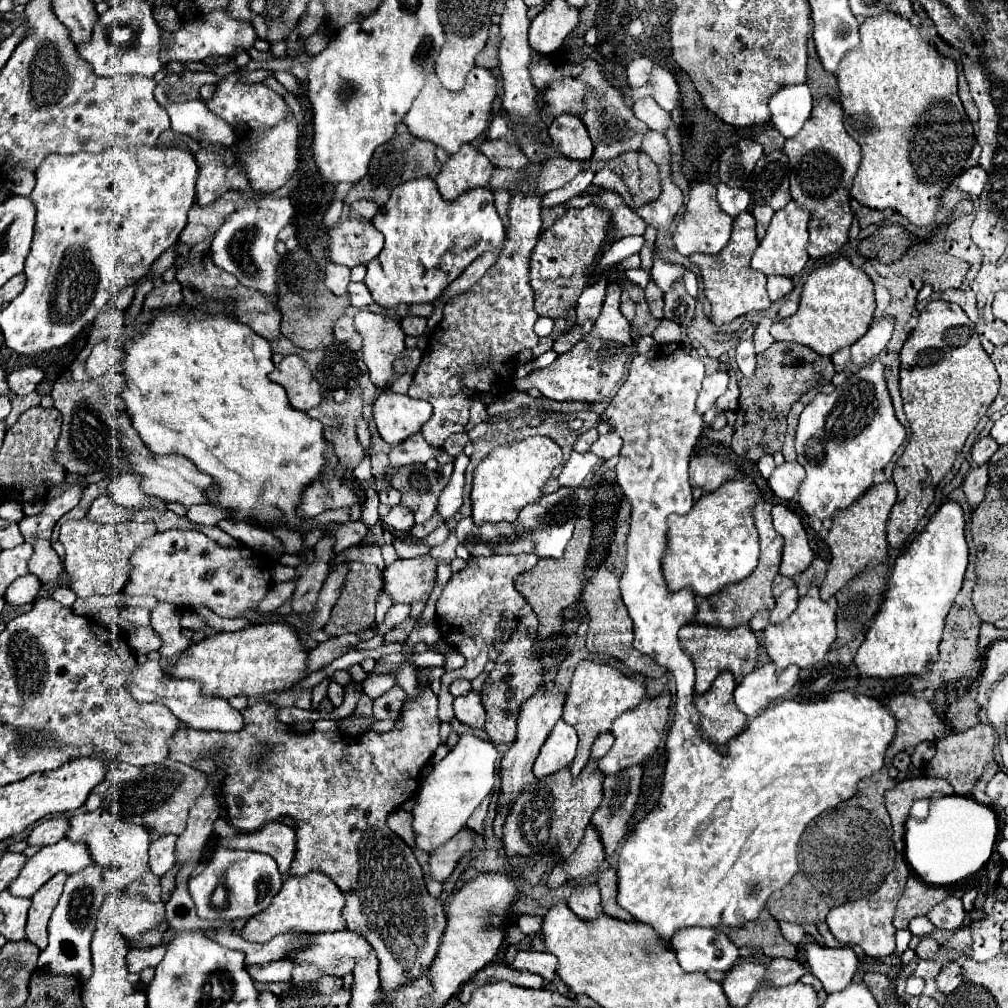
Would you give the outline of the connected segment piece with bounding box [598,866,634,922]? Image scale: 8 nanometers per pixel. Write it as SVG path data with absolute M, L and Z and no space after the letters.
M604 868L598 876L598 888L600 888L600 894L602 894L602 908L608 916L614 916L618 920L634 920L630 912L626 912L624 908L618 906L616 902L616 894L618 894L618 876L616 876L616 870L614 868Z

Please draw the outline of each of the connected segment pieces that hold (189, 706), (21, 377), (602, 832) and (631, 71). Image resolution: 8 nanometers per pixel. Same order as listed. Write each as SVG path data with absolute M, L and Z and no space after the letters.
M146 660L144 664L138 664L134 674L132 674L132 680L126 684L126 688L130 690L134 700L138 700L138 702L160 702L168 710L172 710L172 714L176 718L180 718L182 722L186 722L188 726L192 726L196 730L238 732L244 726L242 714L236 708L232 708L226 698L206 696L202 692L202 682L170 678L168 672L162 670L162 666L158 662L154 662L154 660Z
M28 366L28 368L20 368L20 370L14 370L10 376L8 376L8 384L10 384L10 390L16 394L16 396L26 396L30 392L34 392L36 384L44 378L44 370L40 370L38 366Z
M640 766L606 776L604 780L604 800L594 812L590 824L598 830L606 856L614 854L614 850L618 848L620 840L626 834L626 824L634 812L640 794L640 780L642 780Z
M636 58L636 60L632 60L630 66L626 68L628 84L630 84L632 88L644 86L644 84L648 82L650 70L652 70L652 60L650 60L650 58Z

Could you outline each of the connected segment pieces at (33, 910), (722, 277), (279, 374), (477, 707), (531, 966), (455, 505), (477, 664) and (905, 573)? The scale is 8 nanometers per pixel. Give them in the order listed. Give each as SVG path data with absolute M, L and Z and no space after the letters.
M58 872L52 880L48 880L34 896L32 896L32 906L28 912L28 924L26 924L26 938L36 944L40 950L44 950L48 946L48 920L58 904L58 898L62 894L64 882L66 882L68 874L66 872Z
M742 212L734 218L734 230L730 236L730 242L720 250L716 256L710 254L690 254L690 262L700 268L702 280L704 280L704 294L708 302L712 304L712 322L716 326L728 324L734 318L752 312L752 310L768 310L770 298L766 294L766 276L762 272L754 272L750 268L750 258L754 250L758 248L758 238L754 230L754 216L750 212Z
M286 356L274 368L274 372L270 374L270 380L286 388L290 406L296 410L306 412L310 408L316 408L322 400L320 384L300 356Z
M470 690L466 696L458 696L454 700L454 712L462 724L468 724L472 728L484 728L486 714L478 692Z
M520 950L510 966L516 970L528 970L532 974L538 974L548 982L558 978L558 974L556 974L558 958L550 952L532 952L532 950L524 952L524 950Z
M462 452L454 459L454 469L450 480L438 499L438 508L436 512L448 520L450 516L454 516L462 504L462 492L464 492L464 470L468 466L468 456Z
M536 554L470 558L466 568L450 576L436 602L436 626L442 632L442 640L466 658L466 664L458 668L458 678L472 680L484 670L488 652L502 642L504 632L510 630L526 606L526 598L514 588L514 578L534 568L536 562Z
M954 500L944 502L936 514L930 518L926 528L912 540L912 544L896 558L888 590L880 612L876 614L872 626L866 632L866 640L858 648L854 662L858 666L860 678L900 678L900 676L922 676L930 664L938 658L938 644L942 640L944 620L954 604L956 594L962 588L964 572L968 568L968 544L966 544L966 518L962 506Z

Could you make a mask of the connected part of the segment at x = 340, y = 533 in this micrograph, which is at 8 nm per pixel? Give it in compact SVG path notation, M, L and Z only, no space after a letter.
M348 522L348 524L340 524L340 526L334 526L334 528L328 528L328 534L334 534L336 538L336 554L346 550L348 546L358 546L364 536L368 534L366 532L368 526L364 522Z

